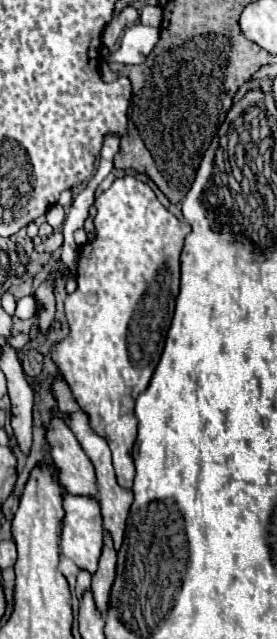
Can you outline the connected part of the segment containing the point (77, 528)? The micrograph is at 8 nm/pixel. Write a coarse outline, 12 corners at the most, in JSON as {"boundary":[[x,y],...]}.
{"boundary":[[64,492],[60,552],[94,572],[104,536],[98,500]]}

